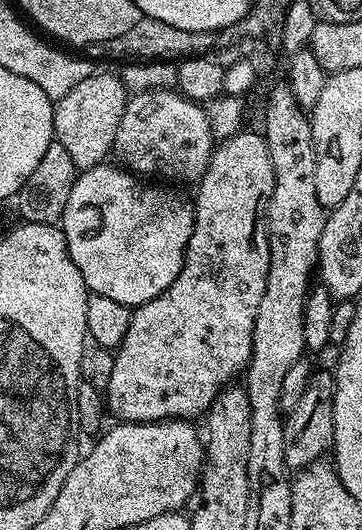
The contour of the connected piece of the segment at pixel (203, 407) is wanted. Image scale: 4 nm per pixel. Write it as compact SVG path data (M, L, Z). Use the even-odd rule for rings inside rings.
M239 132L230 138L221 139L215 145L210 154L208 168L202 173L202 177L196 183L198 198L193 199L194 227L192 236L188 240L186 259L180 268L180 276L172 280L172 284L163 294L156 296L156 300L148 300L143 306L133 307L128 324L128 332L124 332L124 340L113 351L114 363L112 364L112 376L110 384L104 391L104 406L107 411L115 414L118 422L165 422L167 420L194 420L205 415L210 405L216 400L219 390L231 385L234 378L243 373L250 365L250 353L252 352L252 336L256 324L256 312L260 312L260 300L264 300L264 288L268 284L268 272L270 271L270 240L266 233L266 206L272 196L272 184L274 173L272 172L272 156L268 156L268 144L261 133L246 134Z

